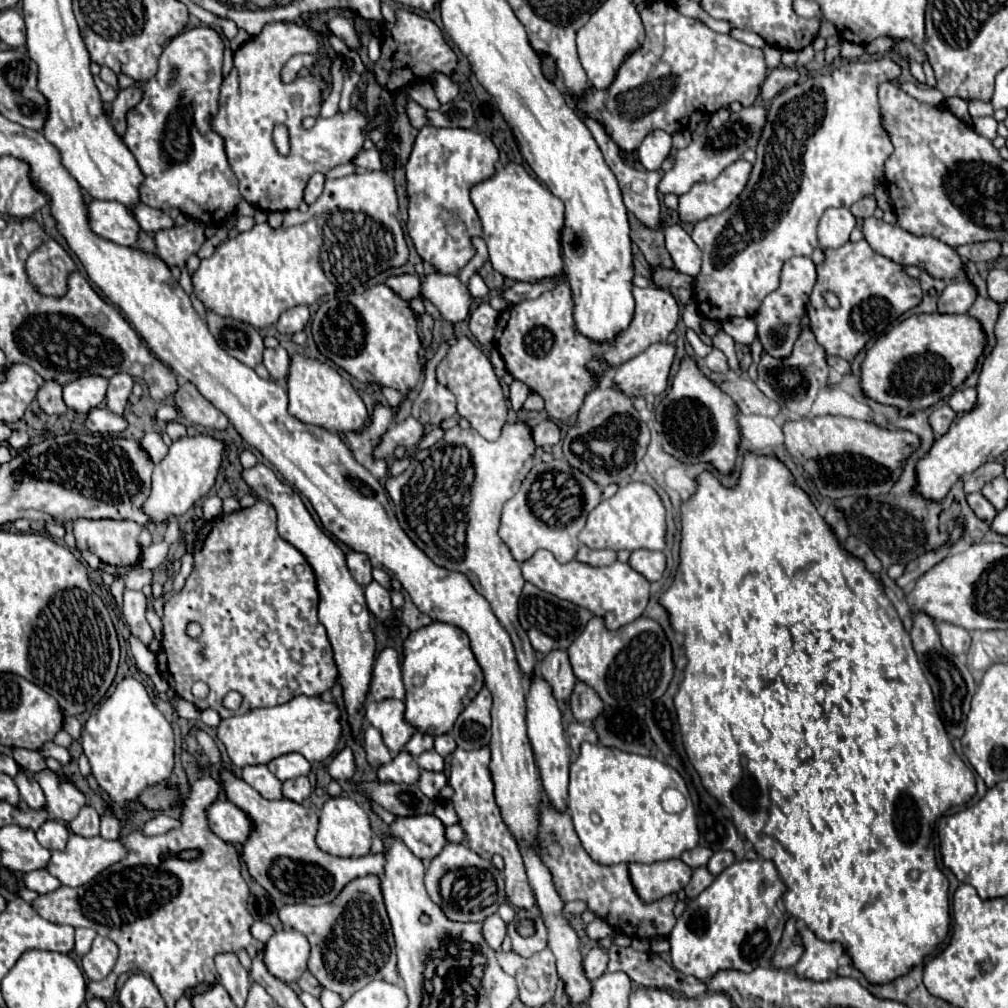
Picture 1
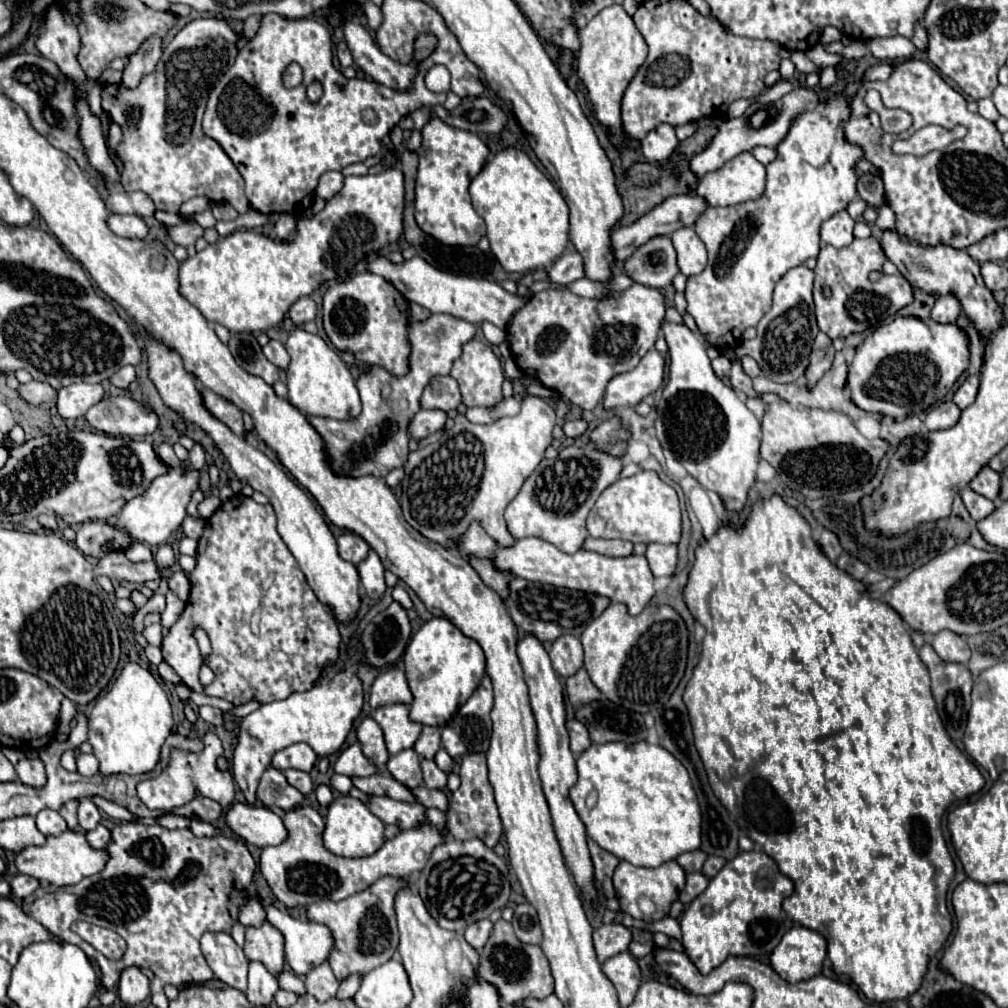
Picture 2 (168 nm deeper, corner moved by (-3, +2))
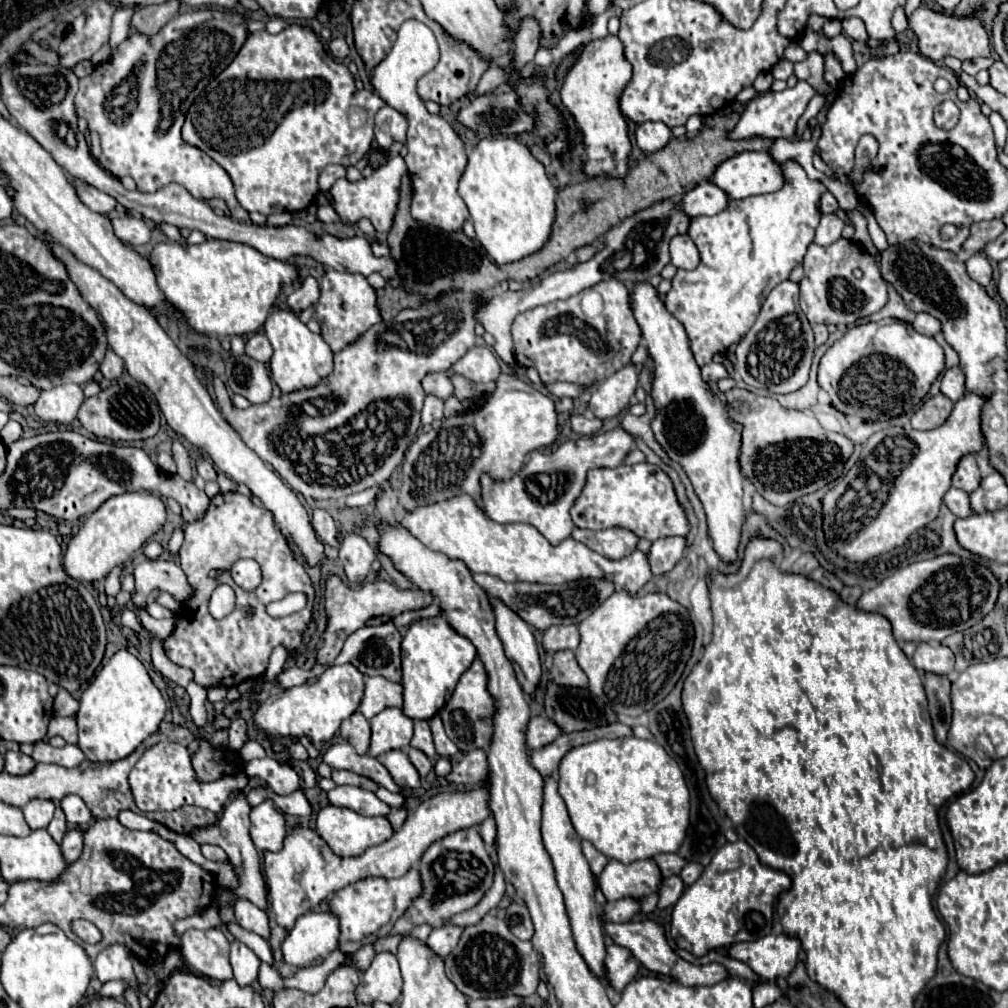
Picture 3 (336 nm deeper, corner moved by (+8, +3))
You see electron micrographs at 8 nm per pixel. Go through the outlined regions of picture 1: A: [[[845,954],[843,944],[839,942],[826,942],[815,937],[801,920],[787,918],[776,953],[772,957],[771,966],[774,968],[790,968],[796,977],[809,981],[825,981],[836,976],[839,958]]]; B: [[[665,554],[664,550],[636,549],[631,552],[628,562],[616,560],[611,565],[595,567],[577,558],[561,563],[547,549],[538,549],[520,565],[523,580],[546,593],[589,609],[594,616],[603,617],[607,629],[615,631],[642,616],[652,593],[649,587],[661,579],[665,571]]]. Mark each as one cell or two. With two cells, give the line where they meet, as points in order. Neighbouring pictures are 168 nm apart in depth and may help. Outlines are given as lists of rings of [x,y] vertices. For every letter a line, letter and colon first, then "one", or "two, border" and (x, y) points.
A: two, border (797, 921), (795, 929), (802, 947), (802, 953), (791, 969)
B: two, border (628, 561), (639, 572), (651, 584)

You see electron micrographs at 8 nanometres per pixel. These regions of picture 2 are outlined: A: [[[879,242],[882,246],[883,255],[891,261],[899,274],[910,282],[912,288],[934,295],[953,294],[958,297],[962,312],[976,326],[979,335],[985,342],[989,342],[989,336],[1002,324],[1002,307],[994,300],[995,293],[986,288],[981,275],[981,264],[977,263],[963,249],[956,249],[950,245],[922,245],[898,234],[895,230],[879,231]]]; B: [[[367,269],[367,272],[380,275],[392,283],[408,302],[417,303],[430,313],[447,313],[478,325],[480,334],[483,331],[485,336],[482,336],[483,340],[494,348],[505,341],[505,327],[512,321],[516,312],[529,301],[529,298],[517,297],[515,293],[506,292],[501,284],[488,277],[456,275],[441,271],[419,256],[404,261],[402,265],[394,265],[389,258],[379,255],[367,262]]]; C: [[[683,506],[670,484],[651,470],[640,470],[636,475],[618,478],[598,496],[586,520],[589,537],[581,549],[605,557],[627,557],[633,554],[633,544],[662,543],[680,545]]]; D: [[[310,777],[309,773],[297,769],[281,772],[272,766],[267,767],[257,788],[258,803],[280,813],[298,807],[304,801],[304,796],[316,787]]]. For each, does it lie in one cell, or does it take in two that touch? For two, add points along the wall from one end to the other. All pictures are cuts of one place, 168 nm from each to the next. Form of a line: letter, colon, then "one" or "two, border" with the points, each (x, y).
A: one
B: two, border (478, 326), (484, 320), (489, 320), (496, 326), (504, 329)
C: two, border (589, 536), (620, 538), (633, 543)
D: two, border (284, 772), (283, 775), (287, 782), (304, 795)

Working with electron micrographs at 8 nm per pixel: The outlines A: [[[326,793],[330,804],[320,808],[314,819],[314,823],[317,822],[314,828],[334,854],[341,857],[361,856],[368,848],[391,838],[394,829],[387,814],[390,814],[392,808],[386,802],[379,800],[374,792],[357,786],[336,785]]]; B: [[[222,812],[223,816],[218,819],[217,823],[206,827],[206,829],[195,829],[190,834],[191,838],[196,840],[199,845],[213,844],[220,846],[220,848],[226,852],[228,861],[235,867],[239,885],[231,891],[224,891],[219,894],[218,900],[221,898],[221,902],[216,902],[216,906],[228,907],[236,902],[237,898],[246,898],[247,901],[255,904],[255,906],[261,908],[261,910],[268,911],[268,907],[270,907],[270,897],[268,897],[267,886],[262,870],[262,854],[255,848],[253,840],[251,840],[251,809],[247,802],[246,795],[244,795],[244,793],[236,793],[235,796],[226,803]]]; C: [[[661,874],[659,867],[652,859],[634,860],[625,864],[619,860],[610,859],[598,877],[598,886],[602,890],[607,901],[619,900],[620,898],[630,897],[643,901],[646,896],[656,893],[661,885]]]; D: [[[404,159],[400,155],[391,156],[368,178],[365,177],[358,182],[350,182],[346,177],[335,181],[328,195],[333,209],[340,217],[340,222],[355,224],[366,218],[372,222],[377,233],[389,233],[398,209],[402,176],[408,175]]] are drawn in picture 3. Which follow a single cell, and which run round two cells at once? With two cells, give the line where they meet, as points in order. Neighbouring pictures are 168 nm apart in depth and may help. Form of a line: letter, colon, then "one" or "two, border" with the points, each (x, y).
A: two, border (330, 802), (332, 805), (353, 809), (362, 815), (386, 815)
B: one
C: one
D: one

